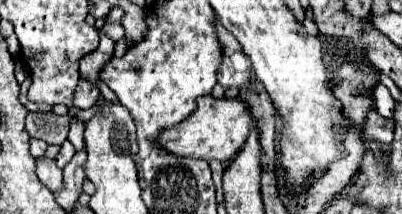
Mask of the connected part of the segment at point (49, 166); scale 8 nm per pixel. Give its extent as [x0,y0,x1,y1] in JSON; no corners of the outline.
[36,157,62,191]

